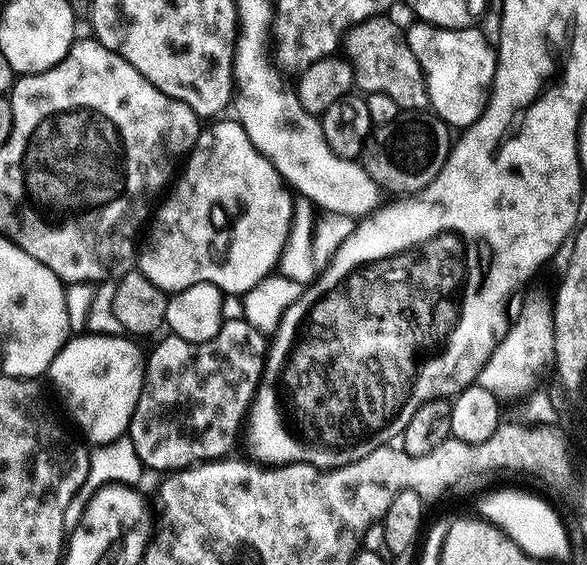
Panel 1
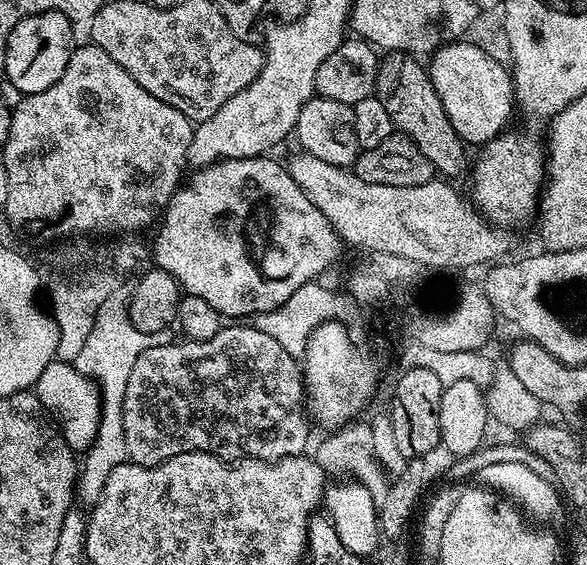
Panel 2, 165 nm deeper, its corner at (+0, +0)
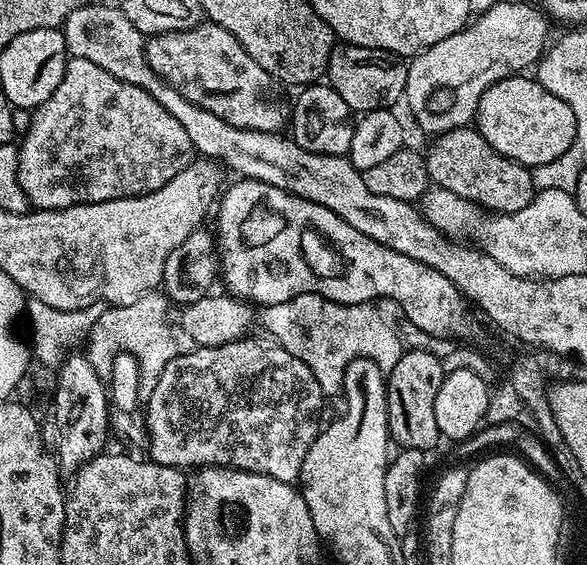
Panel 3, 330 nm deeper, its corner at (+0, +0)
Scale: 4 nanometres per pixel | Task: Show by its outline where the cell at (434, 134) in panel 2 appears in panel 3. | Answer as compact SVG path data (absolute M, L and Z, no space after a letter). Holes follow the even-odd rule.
M468 126L456 128L437 135L434 142L436 145L426 152L426 163L429 181L435 187L450 190L450 194L458 194L458 198L466 198L493 214L528 209L535 198L538 189L531 171L525 165L495 152L480 137L479 131Z

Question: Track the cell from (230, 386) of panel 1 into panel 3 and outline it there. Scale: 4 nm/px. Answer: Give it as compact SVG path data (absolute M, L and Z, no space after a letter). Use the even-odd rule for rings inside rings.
M252 339L235 340L209 348L196 346L191 349L193 352L173 355L163 365L160 386L156 394L150 396L142 412L147 427L147 455L151 463L181 470L201 470L209 466L236 468L239 472L262 474L291 485L299 481L302 462L306 462L306 454L310 454L310 446L314 446L316 441L310 438L314 438L312 434L321 434L322 431L314 430L314 422L310 422L308 416L314 408L325 407L326 397L310 366L301 360L289 359L285 356L285 348L272 342L268 342L266 350L264 382L260 376L260 364L264 364L260 358L264 354L262 342ZM218 366L222 368L222 380L220 384L214 384ZM294 370L296 384L288 384L286 376L290 372L294 374ZM168 386L182 402L188 402L190 396L202 400L196 414L184 414L186 418L196 418L196 424L168 428ZM294 390L300 390L300 416L296 416L294 410L294 404L298 404L292 396Z

